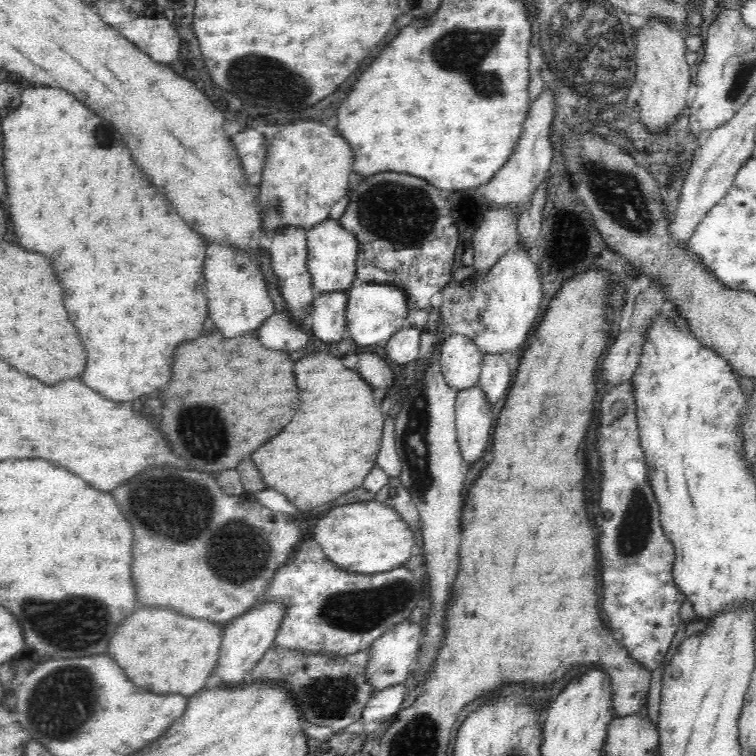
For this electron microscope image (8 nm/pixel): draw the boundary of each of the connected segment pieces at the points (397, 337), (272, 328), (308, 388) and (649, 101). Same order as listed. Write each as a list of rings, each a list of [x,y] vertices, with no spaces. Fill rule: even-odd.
[[[407,327],[396,331],[385,346],[386,358],[396,366],[416,362],[419,354],[419,336],[422,331],[417,328]]]
[[[280,313],[273,314],[260,326],[260,338],[270,348],[282,348],[290,352],[296,352],[316,341],[310,328],[306,330],[289,326]]]
[[[322,348],[314,356],[306,356],[306,360],[296,364],[296,382],[302,396],[296,416],[290,420],[286,428],[280,430],[280,434],[276,434],[266,444],[254,450],[252,462],[254,468],[260,473],[266,489],[274,488],[286,496],[290,506],[294,506],[298,512],[310,512],[310,510],[316,510],[320,504],[335,502],[338,496],[352,492],[364,484],[364,478],[368,476],[368,472],[376,462],[376,452],[380,450],[383,427],[388,419],[374,406],[371,386],[358,376],[356,371],[348,369],[341,358],[328,356],[326,348]],[[302,480],[308,486],[312,480],[312,502],[292,502],[298,496],[290,488],[302,488]]]
[[[653,21],[652,26],[637,30],[637,86],[642,91],[637,102],[638,115],[640,124],[650,136],[666,136],[680,120],[682,110],[689,105],[693,84],[685,50],[685,39],[659,22]]]

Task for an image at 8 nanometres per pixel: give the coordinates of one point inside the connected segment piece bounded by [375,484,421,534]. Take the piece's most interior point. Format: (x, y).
(398, 498)

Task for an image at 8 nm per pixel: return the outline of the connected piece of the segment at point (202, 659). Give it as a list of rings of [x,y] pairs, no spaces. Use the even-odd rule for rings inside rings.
[[[140,606],[118,624],[106,654],[118,662],[122,672],[136,686],[152,686],[154,694],[180,692],[194,696],[208,687],[204,686],[204,680],[218,658],[220,634],[220,628],[210,620],[188,618],[172,606]]]

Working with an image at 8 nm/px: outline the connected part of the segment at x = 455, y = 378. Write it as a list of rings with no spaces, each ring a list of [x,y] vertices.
[[[447,333],[437,343],[441,351],[441,367],[452,391],[462,393],[476,388],[481,374],[483,354],[461,334]]]

